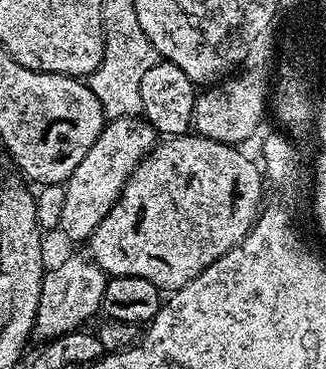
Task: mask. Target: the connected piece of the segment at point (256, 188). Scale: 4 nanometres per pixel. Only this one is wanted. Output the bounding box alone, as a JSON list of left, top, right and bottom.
[89,134,265,293]

